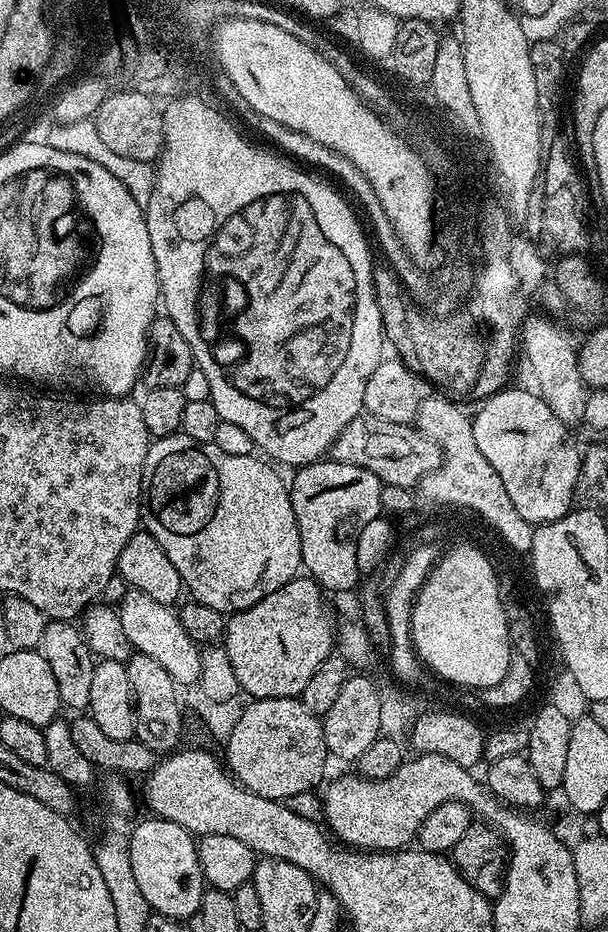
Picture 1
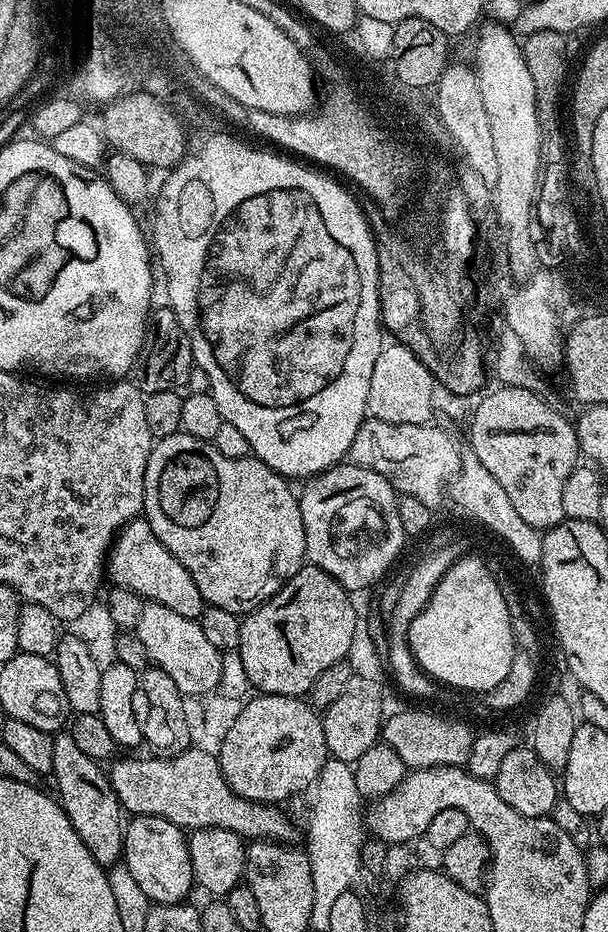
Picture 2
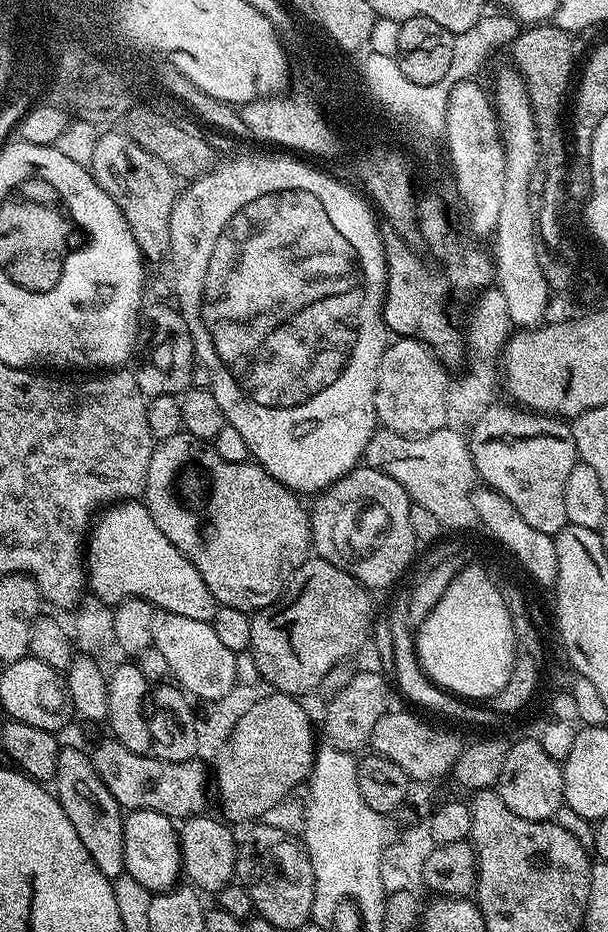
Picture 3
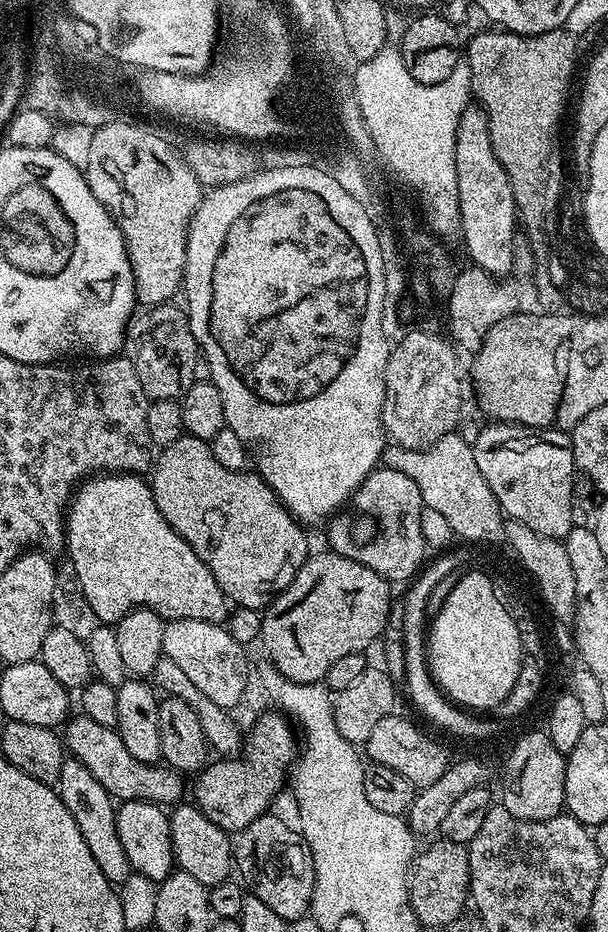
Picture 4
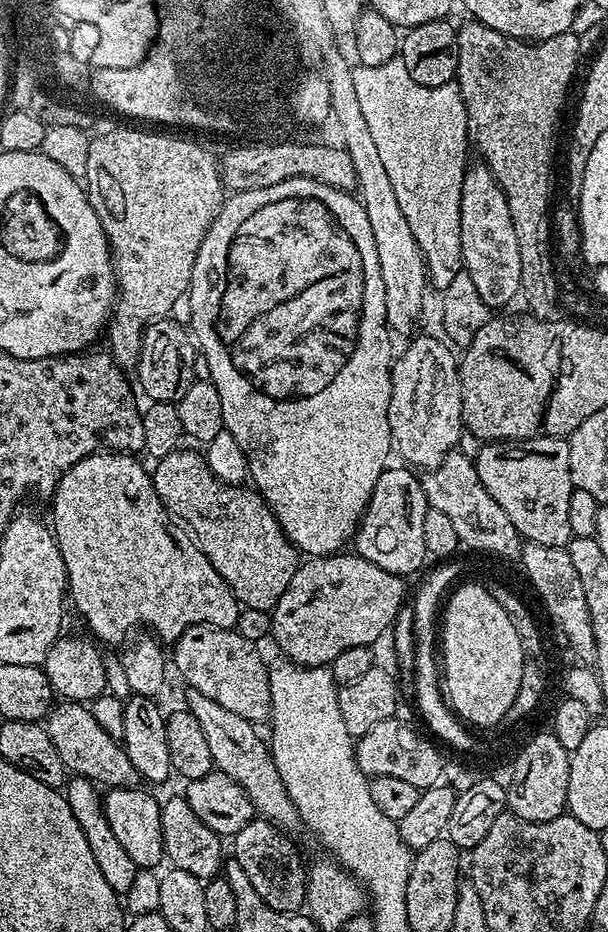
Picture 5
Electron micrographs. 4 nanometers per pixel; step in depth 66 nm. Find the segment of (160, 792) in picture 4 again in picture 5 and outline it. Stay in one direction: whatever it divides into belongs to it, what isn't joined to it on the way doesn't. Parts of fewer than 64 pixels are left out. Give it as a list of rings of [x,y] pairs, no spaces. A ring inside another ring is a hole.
[[[80,702],[57,703],[46,717],[46,727],[50,734],[50,742],[54,742],[54,750],[58,750],[58,758],[62,758],[65,769],[69,773],[84,776],[93,784],[103,786],[105,789],[130,788],[137,783],[136,771],[126,754],[123,743],[110,738],[110,734],[106,734],[102,726],[98,726],[98,718],[94,718],[91,707]]]

